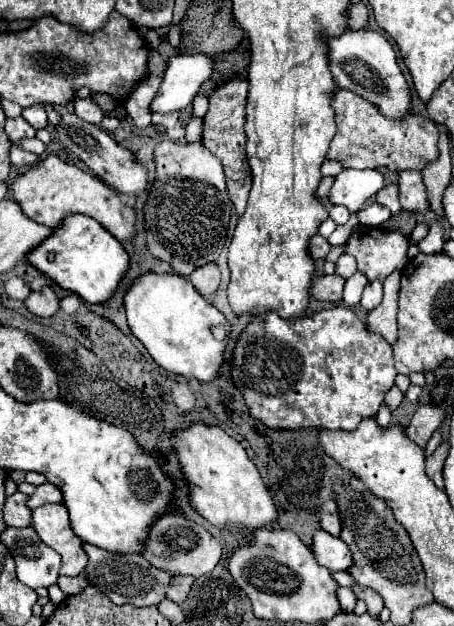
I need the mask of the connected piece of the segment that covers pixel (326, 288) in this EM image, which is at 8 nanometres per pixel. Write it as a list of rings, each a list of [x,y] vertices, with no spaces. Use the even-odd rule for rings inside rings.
[[[319,274],[313,278],[313,286],[311,286],[311,296],[315,300],[329,300],[329,302],[341,302],[343,298],[343,286],[345,286],[345,278],[341,278],[339,274],[327,276],[327,274]]]

